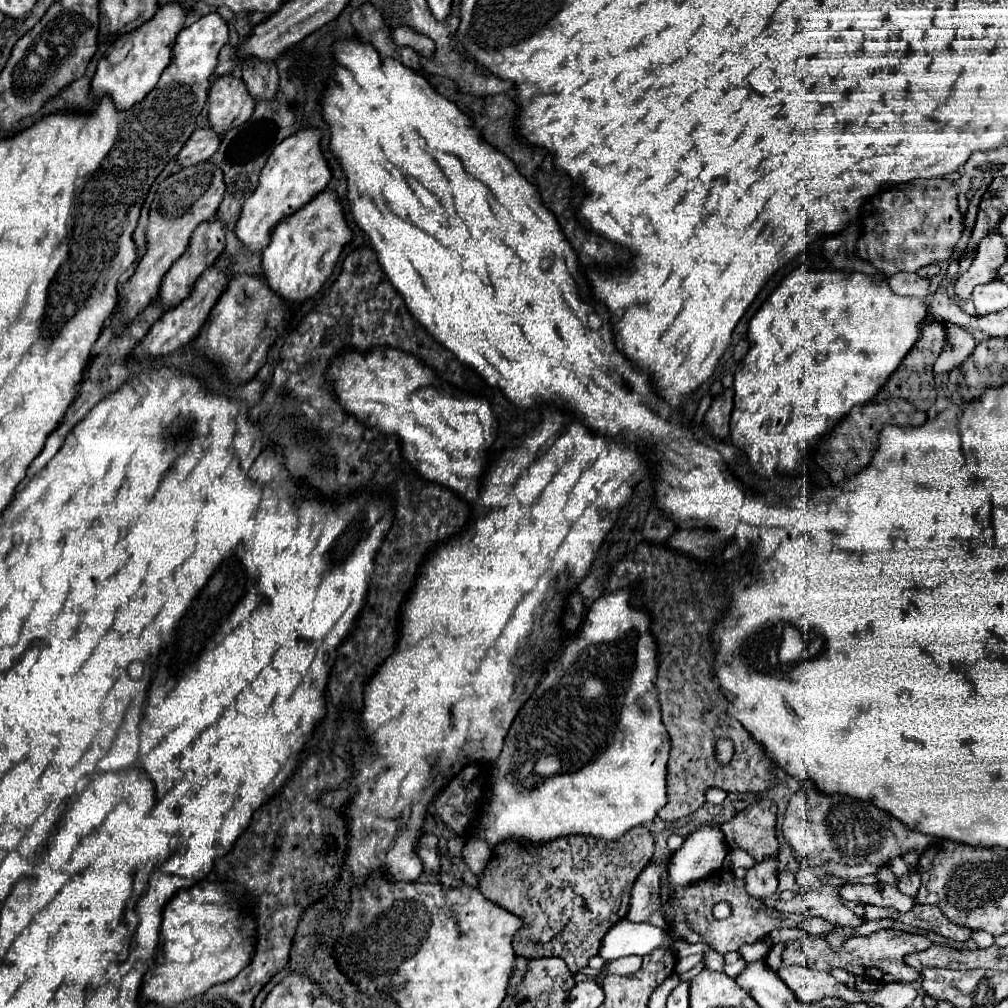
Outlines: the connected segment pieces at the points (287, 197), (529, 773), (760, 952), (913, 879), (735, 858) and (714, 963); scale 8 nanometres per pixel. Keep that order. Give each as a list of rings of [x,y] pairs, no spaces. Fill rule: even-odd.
[[[305,128],[289,138],[285,138],[269,156],[265,168],[261,170],[259,186],[243,206],[243,214],[237,222],[237,238],[245,242],[251,252],[259,252],[269,244],[271,228],[275,228],[283,218],[305,206],[315,194],[319,194],[331,180],[331,170],[321,152],[323,132],[317,128]]]
[[[627,588],[625,594],[617,590],[617,594],[603,594],[601,598],[597,598],[593,606],[589,608],[579,632],[569,640],[569,644],[561,650],[561,654],[549,664],[547,676],[537,684],[527,704],[519,710],[505,738],[505,748],[501,752],[501,758],[497,758],[491,766],[491,774],[487,780],[487,794],[485,794],[483,810],[481,810],[481,824],[471,836],[487,840],[491,846],[495,846],[497,842],[503,842],[505,838],[525,838],[525,842],[545,842],[545,840],[553,840],[565,834],[587,834],[587,836],[595,836],[601,840],[617,840],[621,838],[621,834],[625,834],[633,826],[651,822],[657,816],[657,810],[665,806],[667,802],[665,776],[667,776],[667,760],[669,760],[671,744],[669,744],[669,734],[661,722],[661,712],[657,706],[657,690],[653,690],[653,678],[657,676],[657,650],[653,650],[653,638],[649,638],[649,614],[641,614],[641,610],[629,610],[629,606],[625,606],[625,598],[629,598],[629,594],[633,594],[631,588]],[[549,754],[561,760],[561,770],[553,776],[533,774],[535,762],[541,756],[549,756]]]
[[[759,941],[752,945],[742,946],[738,952],[747,962],[754,962],[757,959],[764,959],[769,953],[769,948],[763,941]]]
[[[913,872],[911,876],[907,876],[907,878],[901,878],[897,888],[899,888],[903,894],[907,894],[907,896],[915,898],[915,896],[917,896],[917,892],[919,892],[919,884],[921,884],[921,880],[917,878],[917,872]]]
[[[733,848],[729,850],[727,858],[725,858],[725,868],[729,870],[735,870],[737,868],[746,868],[749,869],[753,867],[756,862],[753,862],[753,857],[739,848]]]
[[[707,950],[705,954],[703,954],[703,964],[705,964],[705,968],[709,968],[709,970],[723,970],[723,956],[721,954],[717,954],[715,950]]]

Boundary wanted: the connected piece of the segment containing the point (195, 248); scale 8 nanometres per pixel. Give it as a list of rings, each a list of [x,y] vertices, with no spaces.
[[[207,220],[207,222],[199,224],[191,236],[191,242],[189,242],[189,248],[185,250],[185,254],[169,268],[169,272],[163,278],[163,284],[161,284],[161,290],[157,296],[161,306],[167,306],[167,308],[177,306],[185,296],[189,296],[197,278],[203,274],[205,268],[213,266],[213,262],[219,258],[219,254],[223,250],[225,250],[225,226],[223,226],[223,222],[221,220]]]

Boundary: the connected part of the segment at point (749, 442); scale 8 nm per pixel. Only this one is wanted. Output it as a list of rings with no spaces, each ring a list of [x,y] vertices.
[[[804,267],[794,269],[787,278],[784,278],[775,292],[767,298],[767,302],[759,308],[759,312],[751,318],[747,340],[749,340],[749,352],[739,362],[735,370],[735,406],[731,414],[731,444],[735,444],[739,450],[747,454],[749,466],[765,478],[771,478],[775,474],[799,474],[803,470],[803,458],[805,450],[813,448],[841,418],[853,408],[863,406],[869,400],[875,398],[875,394],[881,390],[881,386],[887,382],[887,378],[895,372],[895,368],[901,364],[901,360],[909,354],[909,350],[917,344],[921,336],[921,324],[927,318],[927,304],[919,298],[907,298],[893,294],[889,288],[888,278],[883,274],[867,275],[861,272],[848,272],[845,270],[810,270]]]

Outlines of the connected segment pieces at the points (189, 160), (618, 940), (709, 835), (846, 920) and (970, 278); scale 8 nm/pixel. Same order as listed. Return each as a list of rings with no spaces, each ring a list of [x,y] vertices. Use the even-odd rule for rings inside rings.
[[[199,128],[191,134],[189,142],[183,146],[179,154],[179,162],[183,166],[191,166],[191,164],[209,160],[217,152],[219,144],[221,144],[221,134],[217,134],[211,128]]]
[[[627,918],[619,920],[601,940],[599,956],[605,962],[613,962],[623,956],[645,956],[651,950],[659,948],[663,942],[675,942],[671,934],[655,928],[651,924],[635,924]]]
[[[703,826],[689,834],[683,846],[673,852],[667,868],[667,890],[677,890],[707,878],[723,866],[727,854],[725,836],[719,826]]]
[[[823,886],[821,892],[809,892],[809,894],[797,894],[789,902],[779,900],[775,906],[779,912],[797,912],[797,914],[809,914],[809,916],[819,916],[833,926],[847,926],[847,928],[857,928],[863,924],[863,918],[857,918],[847,906],[843,906],[839,888],[833,886]]]
[[[987,234],[979,242],[979,252],[977,252],[977,258],[973,260],[971,268],[965,274],[961,274],[953,284],[957,300],[959,302],[967,300],[975,286],[993,282],[997,278],[997,268],[1005,260],[1007,260],[1005,238],[1001,234]]]

